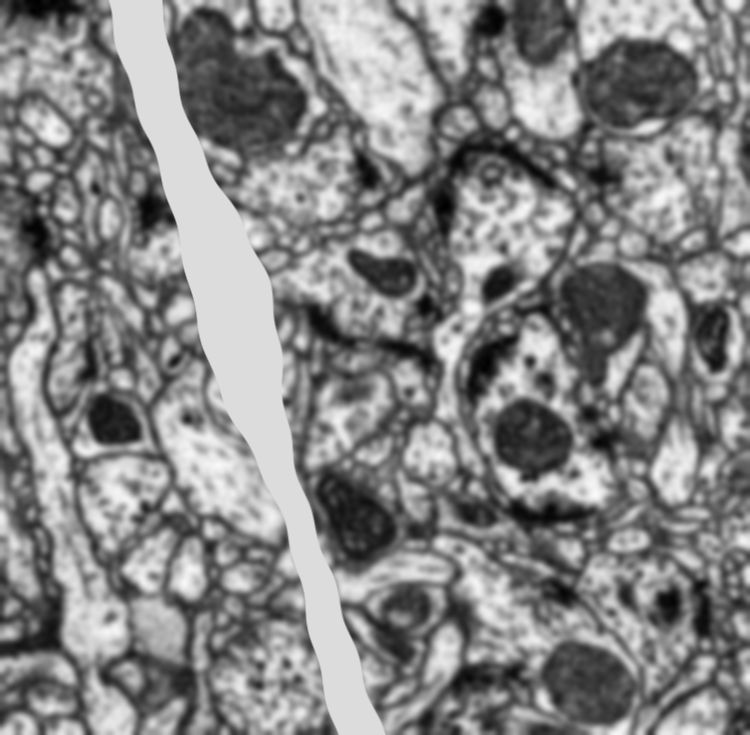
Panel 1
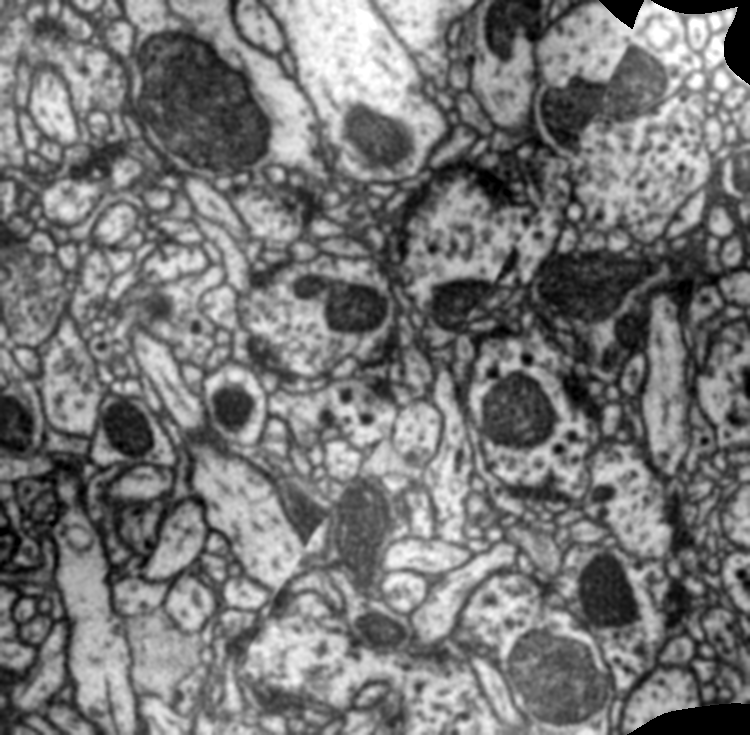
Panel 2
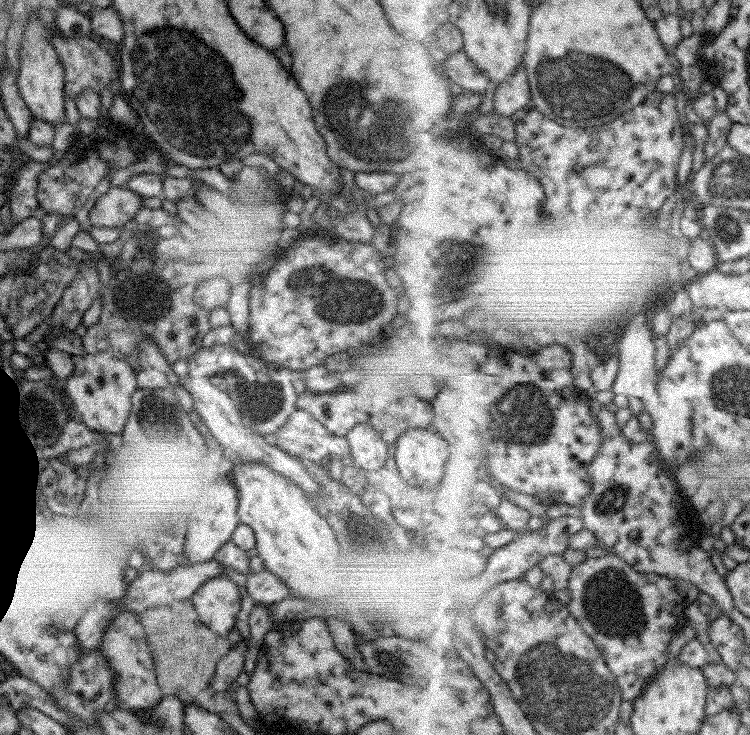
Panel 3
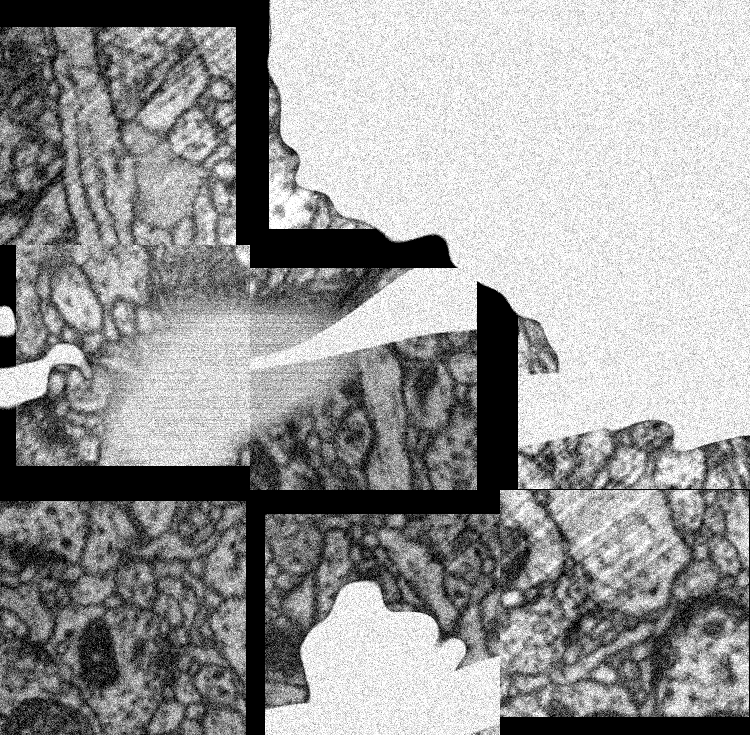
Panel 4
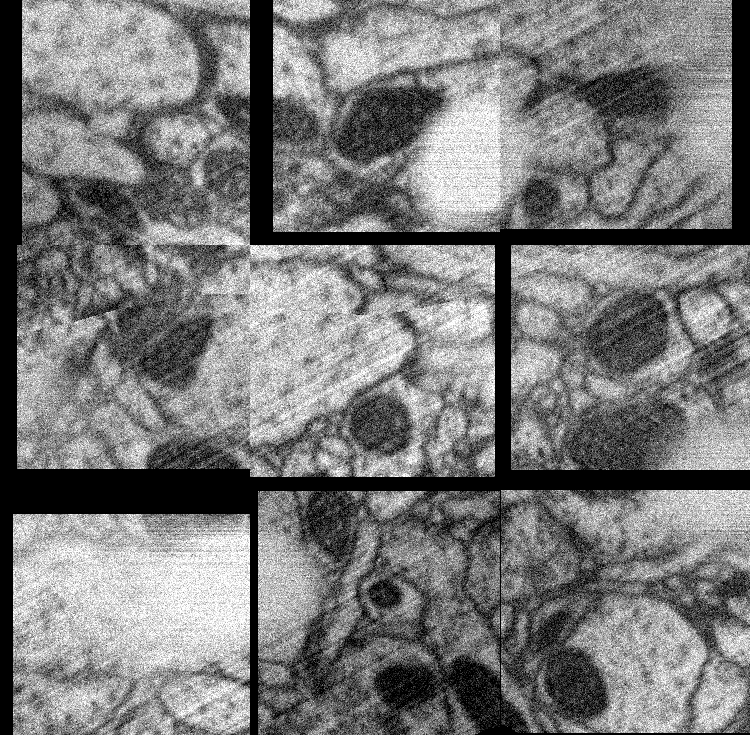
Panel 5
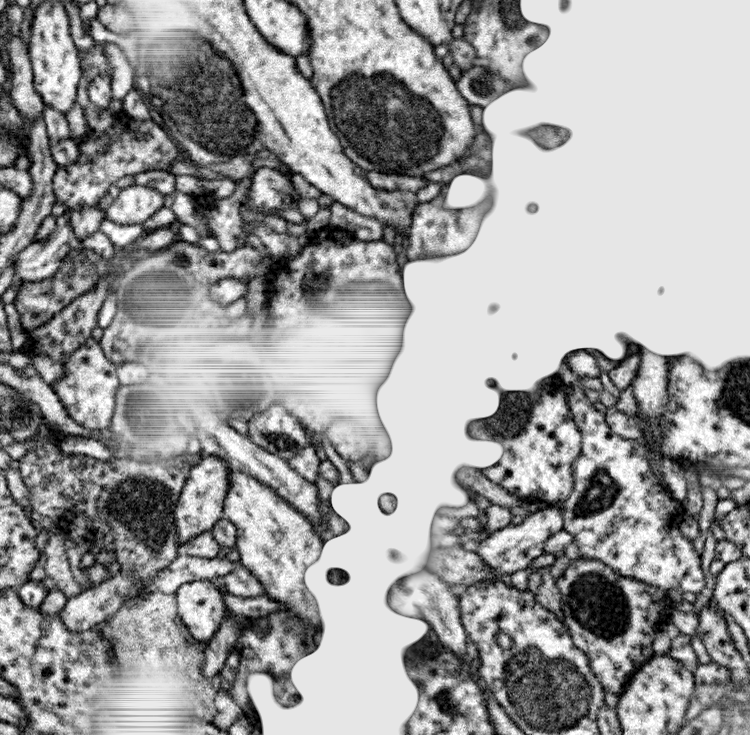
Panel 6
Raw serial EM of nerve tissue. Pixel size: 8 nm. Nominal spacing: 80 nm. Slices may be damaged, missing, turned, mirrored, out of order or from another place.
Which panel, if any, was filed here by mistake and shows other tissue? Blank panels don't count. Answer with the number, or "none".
5

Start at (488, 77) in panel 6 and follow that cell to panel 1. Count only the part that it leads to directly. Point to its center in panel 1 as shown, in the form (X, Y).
(491, 101)

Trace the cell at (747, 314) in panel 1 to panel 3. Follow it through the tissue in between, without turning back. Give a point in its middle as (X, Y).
(729, 293)

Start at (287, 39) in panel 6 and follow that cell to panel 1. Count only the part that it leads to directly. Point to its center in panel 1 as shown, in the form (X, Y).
(273, 6)

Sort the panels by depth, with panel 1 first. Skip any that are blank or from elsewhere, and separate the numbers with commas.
1, 4, 2, 3, 6

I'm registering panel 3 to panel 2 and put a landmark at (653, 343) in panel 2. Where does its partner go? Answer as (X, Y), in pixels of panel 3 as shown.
(626, 349)

